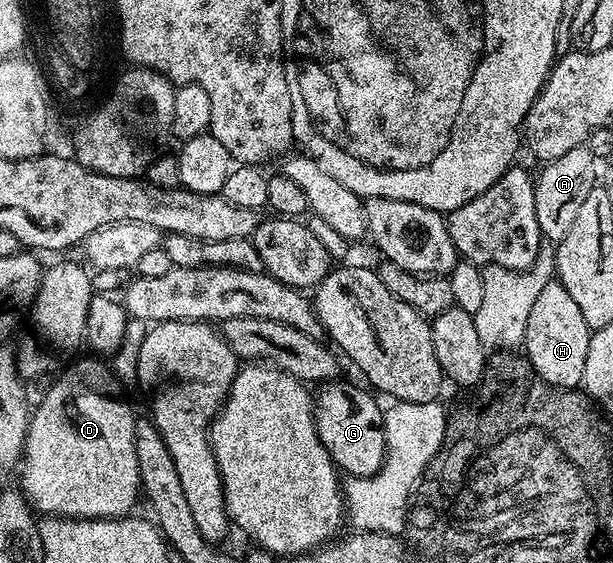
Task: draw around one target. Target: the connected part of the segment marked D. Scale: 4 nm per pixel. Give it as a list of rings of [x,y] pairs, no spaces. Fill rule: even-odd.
[[[89,357],[85,360],[79,361],[77,364],[73,365],[71,369],[68,370],[67,373],[64,374],[63,377],[60,378],[59,381],[56,382],[55,385],[52,386],[51,389],[48,390],[47,393],[43,396],[43,401],[40,402],[39,405],[34,405],[33,411],[30,413],[28,422],[27,422],[27,433],[25,434],[25,444],[23,446],[23,459],[21,463],[18,465],[17,468],[17,477],[19,476],[19,484],[18,487],[21,489],[24,496],[27,497],[27,503],[30,505],[32,509],[36,513],[42,514],[44,517],[49,516],[70,516],[72,520],[117,520],[123,517],[126,517],[128,515],[127,512],[130,510],[131,507],[135,504],[135,499],[140,499],[141,496],[141,489],[139,486],[139,471],[137,470],[137,446],[135,445],[135,421],[137,419],[136,413],[131,413],[131,408],[129,405],[126,404],[125,401],[122,400],[121,397],[119,397],[119,388],[117,385],[115,385],[115,380],[113,377],[111,377],[111,372],[109,369],[106,368],[106,366],[97,361],[100,359]]]

